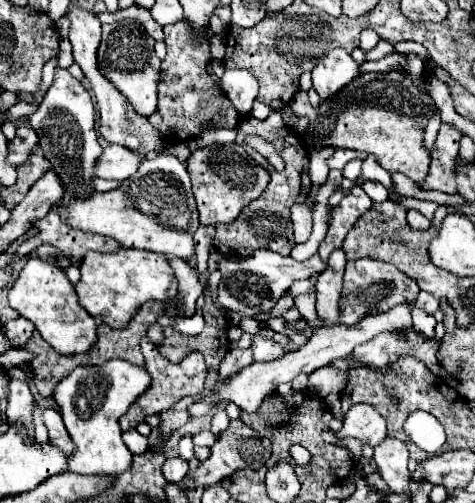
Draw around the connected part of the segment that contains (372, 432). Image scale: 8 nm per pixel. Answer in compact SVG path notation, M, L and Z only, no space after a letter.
M354 405L348 409L338 437L356 437L362 443L376 447L386 439L386 421L370 405Z

